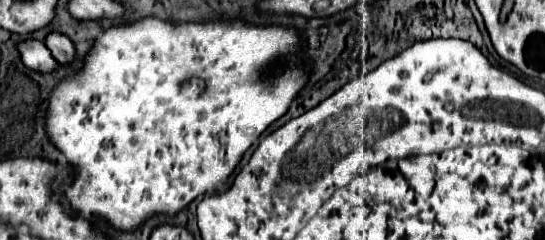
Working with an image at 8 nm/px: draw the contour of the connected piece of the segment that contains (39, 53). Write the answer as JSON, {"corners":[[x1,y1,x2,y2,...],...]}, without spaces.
{"corners":[[25,40,19,44,19,52,21,58,25,62,27,68,43,72,43,74,51,74,55,70,59,70,59,62,53,58,53,54,49,52,49,48,37,40]]}

